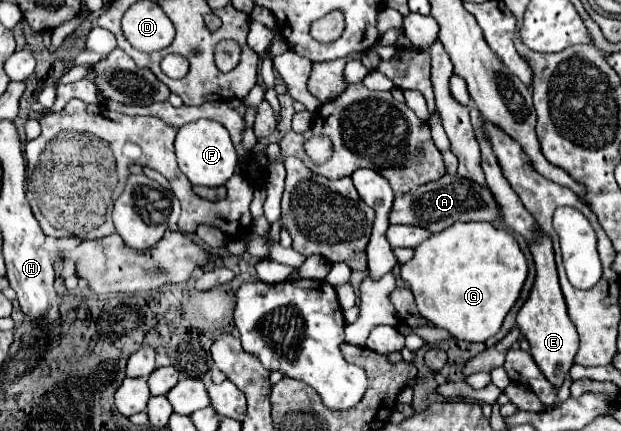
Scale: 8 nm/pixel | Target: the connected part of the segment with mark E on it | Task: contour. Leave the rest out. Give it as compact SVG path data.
M542 234L540 242L530 244L530 250L532 250L534 264L536 264L536 280L534 280L530 298L518 312L516 322L530 344L530 354L534 358L534 362L538 364L542 374L548 378L548 382L552 382L552 386L560 388L574 364L574 356L578 350L578 334L576 334L576 328L572 326L572 320L568 318L568 312L566 312L566 302L564 302L562 290L558 284L550 236Z

